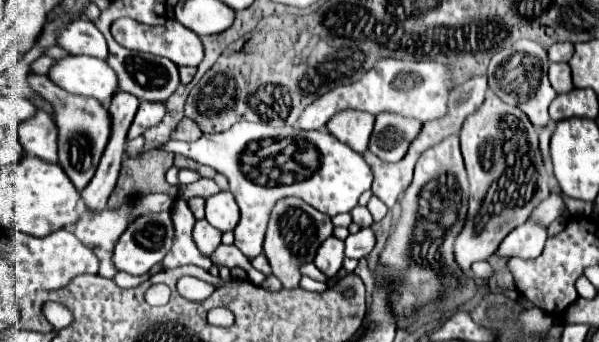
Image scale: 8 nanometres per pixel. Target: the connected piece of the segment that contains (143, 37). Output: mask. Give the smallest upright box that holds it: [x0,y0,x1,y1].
[112,19,204,67]

